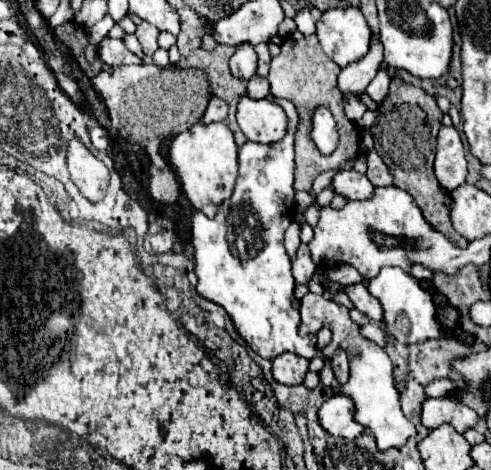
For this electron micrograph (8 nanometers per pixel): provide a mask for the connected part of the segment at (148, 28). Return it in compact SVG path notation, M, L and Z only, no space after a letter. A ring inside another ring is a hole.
M141 22L141 24L137 26L135 36L139 38L139 42L141 42L141 48L143 48L143 54L145 54L145 56L151 56L151 54L159 48L159 46L157 46L159 30L157 30L153 24L149 24L149 22Z

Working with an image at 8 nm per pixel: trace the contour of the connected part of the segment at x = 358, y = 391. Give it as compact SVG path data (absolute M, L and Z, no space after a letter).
M307 292L301 298L301 324L299 330L301 334L313 334L319 332L321 328L329 328L333 332L333 342L323 350L327 358L341 348L349 356L349 366L351 366L351 376L349 382L343 386L335 386L337 392L353 398L355 402L355 420L367 428L369 434L375 436L379 450L387 450L393 446L403 446L411 436L415 436L415 426L403 416L401 404L399 404L399 390L393 380L393 364L389 356L385 354L383 348L379 348L375 342L367 340L361 336L359 326L349 318L349 310L345 306L335 304L333 300L327 300L319 294Z

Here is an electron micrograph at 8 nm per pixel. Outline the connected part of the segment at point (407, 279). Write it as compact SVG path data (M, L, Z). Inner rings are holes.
M383 268L371 282L369 292L381 302L385 310L385 330L403 344L417 344L431 338L439 338L439 322L435 316L435 304L427 290L419 286L419 282L401 268Z

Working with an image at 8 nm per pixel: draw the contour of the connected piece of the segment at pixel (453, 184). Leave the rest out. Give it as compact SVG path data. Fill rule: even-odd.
M441 126L437 140L437 158L435 158L435 176L439 184L453 192L467 178L467 160L459 132L453 126Z

